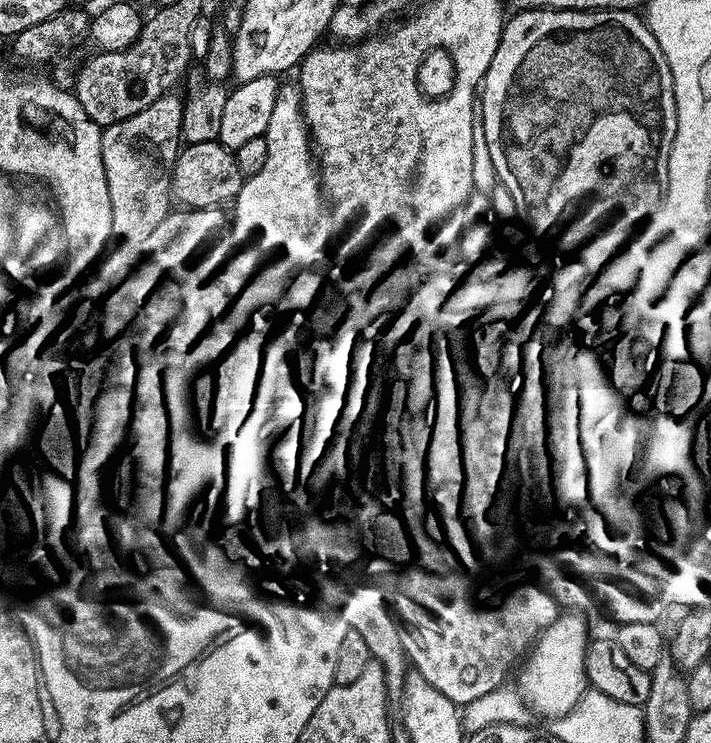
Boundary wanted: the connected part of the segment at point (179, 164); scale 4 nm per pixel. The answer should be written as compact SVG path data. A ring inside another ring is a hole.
M219 139L181 147L170 168L170 192L185 209L220 208L235 201L245 177L238 170L233 149L221 146Z

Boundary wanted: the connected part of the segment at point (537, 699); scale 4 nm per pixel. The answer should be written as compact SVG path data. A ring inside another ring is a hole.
M561 613L551 625L541 634L539 639L525 657L523 664L519 667L518 682L516 689L529 707L533 715L538 714L546 717L546 720L562 718L572 712L577 702L581 700L589 687L588 678L585 674L585 650L590 643L588 636L587 617L581 613Z

